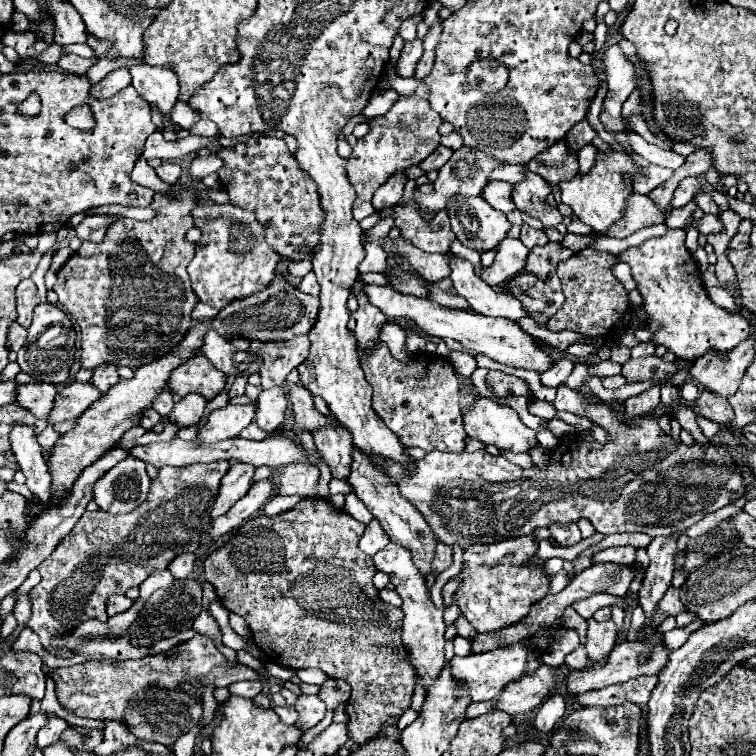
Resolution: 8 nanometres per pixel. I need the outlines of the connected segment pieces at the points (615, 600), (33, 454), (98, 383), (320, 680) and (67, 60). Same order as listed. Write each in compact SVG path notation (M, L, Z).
M601 592L601 594L595 594L595 596L589 596L589 598L583 598L583 600L575 602L575 610L585 620L589 620L593 616L593 612L603 608L603 606L619 606L619 608L627 610L627 596L611 596L611 594Z
M15 424L11 430L11 448L21 472L27 478L27 488L41 504L47 504L51 500L51 474L43 460L43 448L35 438L33 428Z
M101 364L99 368L95 368L95 374L91 378L91 384L101 392L107 392L117 382L119 382L119 374L115 364Z
M307 668L297 671L297 676L303 683L322 685L327 679L328 676L319 669Z
M65 54L65 56L61 56L59 58L59 68L63 68L63 70L67 70L67 72L71 72L71 74L85 74L85 70L89 68L89 66L93 66L97 62L97 58L91 58L91 60L87 60L87 58L81 58L81 56L77 56L77 54Z

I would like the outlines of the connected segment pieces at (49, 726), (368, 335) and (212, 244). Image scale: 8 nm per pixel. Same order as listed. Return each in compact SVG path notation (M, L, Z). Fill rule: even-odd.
M49 716L49 722L39 730L39 734L37 734L37 748L39 750L43 750L43 748L47 748L49 744L55 744L55 742L59 742L59 736L61 736L61 732L67 728L69 724L63 720L63 718L59 718L59 716Z
M359 296L357 300L359 300L359 308L357 312L351 314L349 330L355 332L359 352L363 352L371 348L375 340L379 340L379 328L387 318L383 316L383 312L379 312L379 308L375 308L373 304L367 304L367 296Z
M203 204L193 210L193 218L195 226L199 226L203 234L201 240L195 244L195 258L191 260L187 272L199 302L221 310L231 300L255 294L273 280L277 262L281 258L265 242L265 228L257 222L253 212L245 212L231 204Z

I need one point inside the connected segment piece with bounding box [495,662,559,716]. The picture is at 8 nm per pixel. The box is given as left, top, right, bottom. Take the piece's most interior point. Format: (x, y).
(524, 695)

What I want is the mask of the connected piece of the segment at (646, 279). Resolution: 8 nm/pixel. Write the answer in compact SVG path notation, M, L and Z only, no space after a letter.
M667 230L667 234L661 238L651 238L651 240L643 242L641 246L633 246L633 248L619 252L617 260L627 262L631 266L633 280L637 282L637 290L643 298L643 310L647 314L645 324L647 324L647 330L653 334L651 342L655 346L665 346L667 350L675 352L677 358L693 362L699 356L703 356L709 348L719 348L719 350L735 348L741 340L745 340L749 336L749 322L745 320L745 316L741 312L729 312L727 308L717 306L707 296L703 278L701 278L701 270L693 258L693 254L685 246L685 230Z

